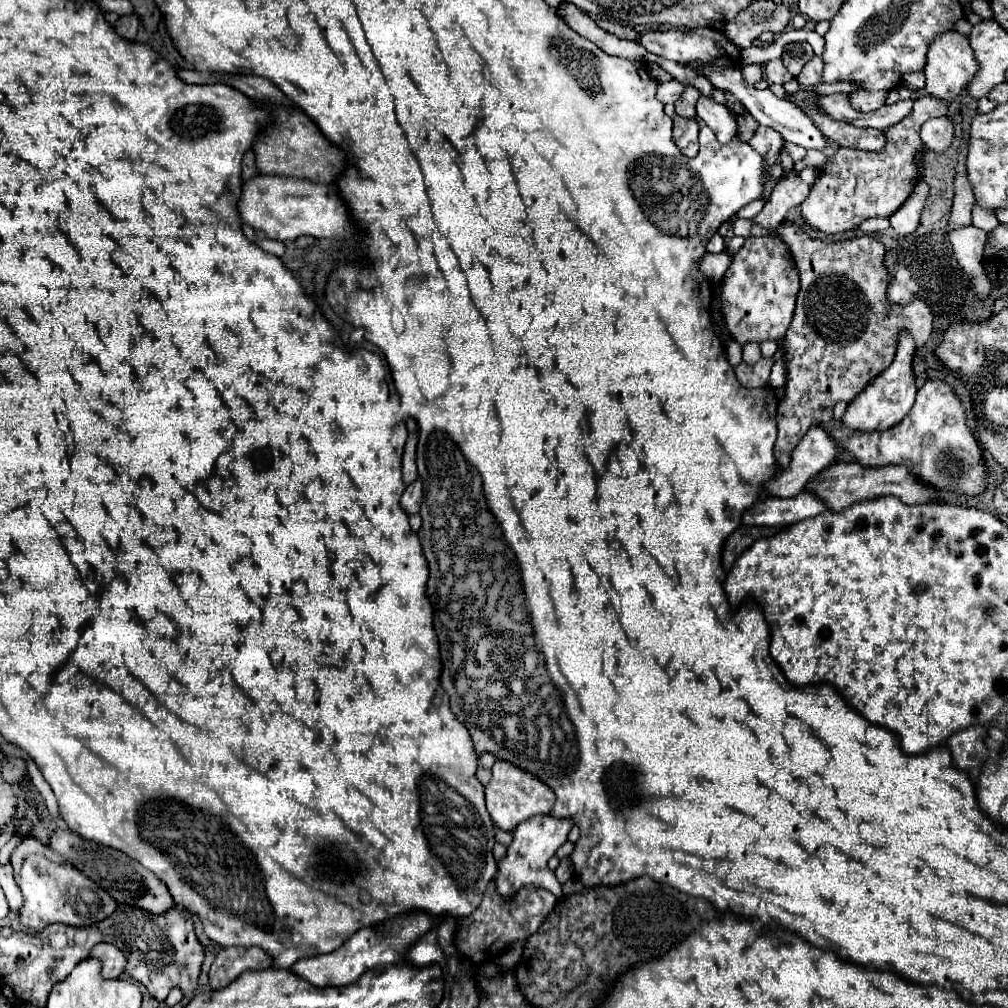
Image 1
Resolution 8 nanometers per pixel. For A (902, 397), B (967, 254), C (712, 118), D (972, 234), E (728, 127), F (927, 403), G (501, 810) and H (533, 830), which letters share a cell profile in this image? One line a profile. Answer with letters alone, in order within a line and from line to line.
A
B D
C E
F
G
H

